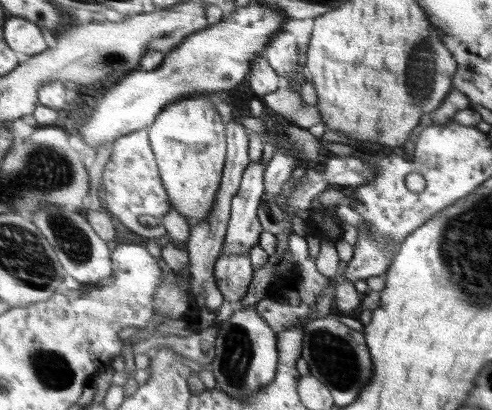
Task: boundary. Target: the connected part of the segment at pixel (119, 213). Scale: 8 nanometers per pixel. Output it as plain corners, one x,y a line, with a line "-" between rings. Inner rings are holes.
146,129
122,135
112,146
111,158
103,173
102,199
104,208
117,216
128,228
144,239
161,238
168,230
161,223
169,213
170,200
168,192
162,184
160,169
157,167
155,153
149,141
-
140,216
154,216
159,222
156,226
140,223

